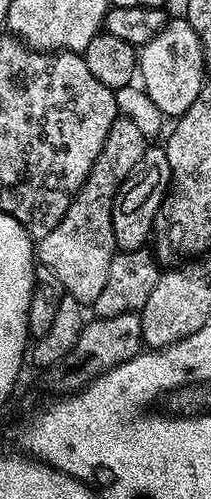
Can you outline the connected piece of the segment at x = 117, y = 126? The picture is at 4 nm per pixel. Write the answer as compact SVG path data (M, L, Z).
M119 115L112 123L112 131L108 131L108 139L104 139L104 147L88 179L78 188L68 211L64 211L64 219L60 219L60 223L37 242L37 260L60 279L65 296L76 299L83 307L93 306L100 291L104 291L108 267L112 267L116 252L110 211L124 182L138 168L147 148L148 139L140 133L139 127L132 123L132 119Z

